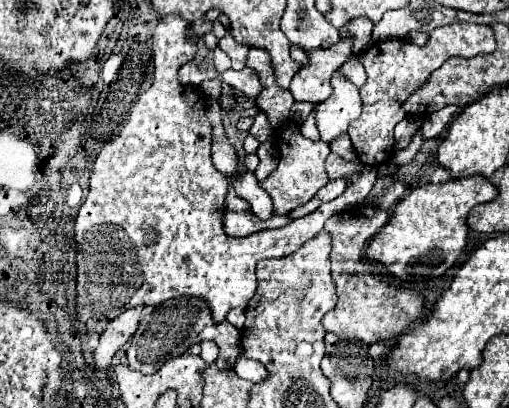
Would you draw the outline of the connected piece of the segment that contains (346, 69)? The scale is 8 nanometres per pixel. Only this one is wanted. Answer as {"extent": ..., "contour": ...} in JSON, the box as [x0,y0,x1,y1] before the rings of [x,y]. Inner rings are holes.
{"extent":[341,59,365,87],"contour":[[[349,59],[343,67],[341,67],[341,71],[343,71],[343,75],[351,81],[351,83],[355,83],[357,87],[363,87],[365,85],[365,69],[363,69],[363,65],[359,63],[359,61],[355,61],[355,59]]]}

